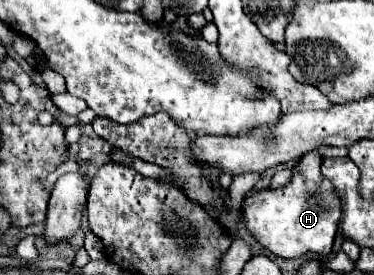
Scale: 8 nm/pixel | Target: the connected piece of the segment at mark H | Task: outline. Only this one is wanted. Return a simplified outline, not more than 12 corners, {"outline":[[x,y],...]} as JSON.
{"outline":[[319,148],[283,190],[243,202],[247,230],[281,258],[333,248],[341,206]]}

